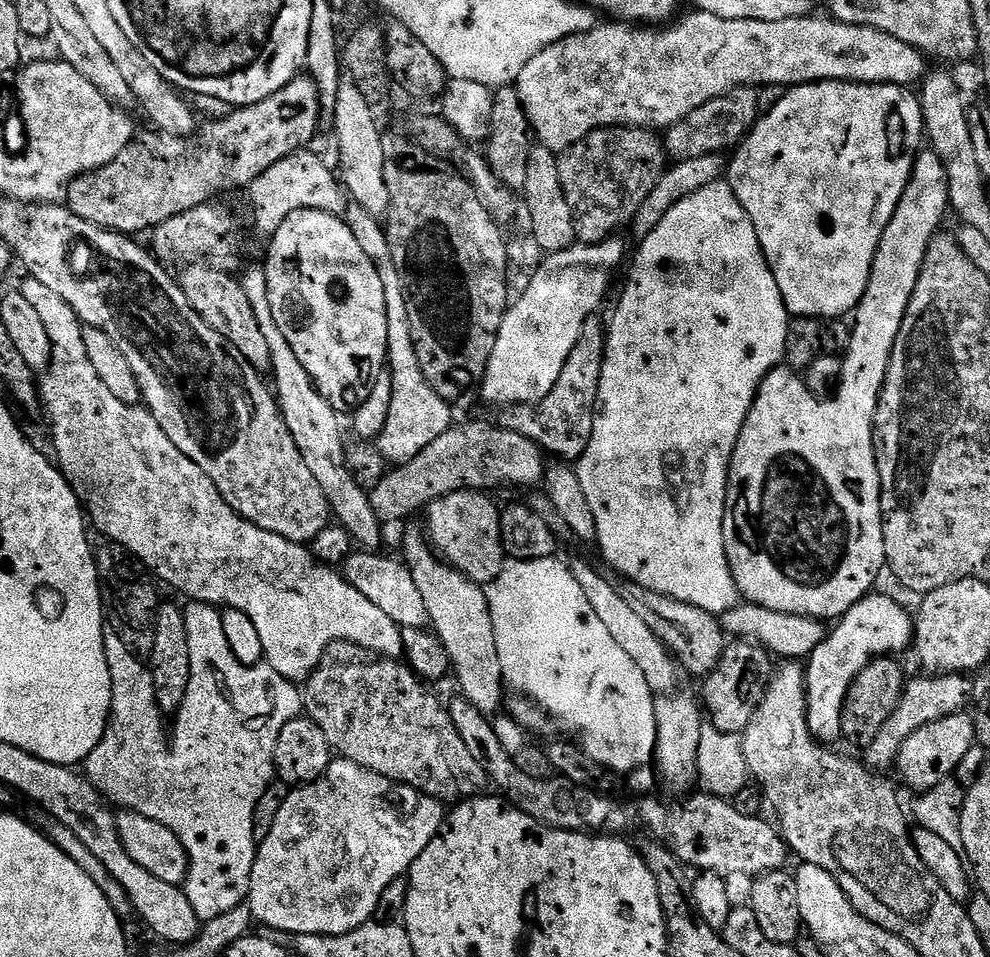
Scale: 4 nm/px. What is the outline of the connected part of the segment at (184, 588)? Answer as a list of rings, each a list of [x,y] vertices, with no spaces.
[[[24,278],[24,281],[18,284],[18,291],[22,294],[22,298],[26,298],[26,302],[30,302],[30,306],[34,306],[34,311],[42,317],[42,326],[46,326],[46,334],[50,334],[52,357],[46,371],[39,377],[38,383],[42,412],[43,415],[48,415],[48,424],[52,427],[52,444],[56,447],[54,460],[73,490],[76,491],[76,497],[80,499],[81,505],[86,509],[91,523],[92,520],[96,523],[98,531],[105,532],[108,535],[105,537],[111,543],[131,552],[157,581],[165,580],[170,587],[177,588],[178,591],[185,592],[186,595],[190,596],[188,598],[191,601],[223,606],[225,609],[233,608],[246,614],[246,617],[253,622],[262,640],[263,659],[274,670],[278,670],[278,674],[282,674],[282,678],[293,682],[307,681],[316,665],[320,663],[325,648],[337,640],[348,640],[352,644],[361,644],[364,648],[377,652],[380,656],[403,657],[404,648],[400,637],[400,625],[388,618],[384,611],[378,610],[378,606],[374,606],[374,602],[370,602],[370,598],[358,594],[358,590],[354,590],[354,586],[350,586],[339,571],[333,570],[329,565],[317,560],[305,545],[294,544],[291,540],[282,538],[270,530],[262,530],[258,525],[242,518],[224,501],[222,494],[216,489],[214,482],[210,482],[208,475],[193,460],[186,458],[186,454],[182,454],[182,450],[178,450],[178,446],[174,446],[174,442],[170,442],[170,438],[166,438],[162,426],[158,426],[158,422],[147,407],[122,402],[118,398],[114,398],[114,394],[110,394],[110,390],[106,390],[106,382],[102,382],[102,378],[98,378],[94,366],[90,366],[90,358],[86,358],[86,342],[82,342],[85,325],[81,324],[69,304],[62,298],[58,298],[58,294],[54,294],[54,290],[49,290],[48,287],[42,286],[42,282],[31,278]]]

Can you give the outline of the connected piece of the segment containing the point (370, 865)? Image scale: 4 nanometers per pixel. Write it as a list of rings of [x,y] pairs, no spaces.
[[[343,758],[333,759],[328,768],[324,771],[323,776],[316,777],[311,782],[305,782],[299,786],[293,787],[292,792],[280,804],[280,809],[276,812],[276,817],[272,820],[272,825],[268,828],[268,833],[263,833],[259,841],[254,866],[252,867],[252,876],[248,879],[248,895],[246,897],[246,908],[252,911],[252,916],[260,924],[265,924],[268,928],[277,928],[280,932],[287,934],[331,934],[337,936],[342,932],[362,926],[375,910],[376,904],[372,899],[391,882],[395,876],[403,877],[411,868],[412,863],[416,861],[413,852],[409,851],[407,841],[410,840],[410,830],[414,821],[415,811],[418,810],[418,804],[421,799],[421,793],[416,789],[399,784],[397,780],[386,778],[377,772],[366,770],[358,766],[352,760]]]

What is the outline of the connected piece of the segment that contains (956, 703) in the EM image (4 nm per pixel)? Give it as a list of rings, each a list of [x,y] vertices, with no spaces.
[[[946,672],[943,674],[923,674],[907,681],[904,685],[904,693],[900,696],[898,706],[882,722],[882,730],[873,740],[867,741],[868,748],[862,755],[863,763],[873,770],[891,769],[898,758],[898,750],[902,750],[902,742],[910,738],[914,730],[934,722],[938,718],[946,718],[954,713],[961,711],[965,707],[964,703],[968,700],[968,676],[958,672]]]

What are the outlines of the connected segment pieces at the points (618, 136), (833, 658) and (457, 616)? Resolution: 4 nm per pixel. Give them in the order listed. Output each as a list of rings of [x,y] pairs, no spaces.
[[[597,128],[559,153],[558,159],[562,194],[570,202],[576,239],[581,244],[602,244],[615,237],[623,224],[631,225],[638,206],[650,198],[650,190],[658,186],[666,171],[663,139],[651,128]]]
[[[869,594],[863,596],[845,616],[835,621],[836,629],[825,635],[823,642],[806,660],[806,706],[808,707],[808,729],[817,741],[833,745],[840,740],[840,715],[846,694],[854,678],[873,658],[889,654],[900,654],[914,640],[914,620],[902,605],[888,596]]]
[[[416,532],[407,534],[404,540],[404,562],[411,570],[411,578],[417,589],[421,591],[432,630],[443,642],[450,658],[461,695],[485,716],[493,715],[501,709],[504,679],[501,663],[498,662],[487,591],[463,572],[444,563],[435,554],[429,541],[421,536]]]

